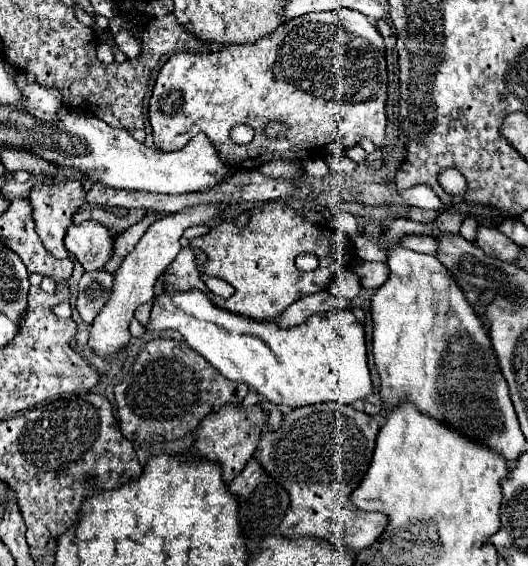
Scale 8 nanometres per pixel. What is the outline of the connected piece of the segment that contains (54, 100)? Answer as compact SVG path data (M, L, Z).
M18 71L18 87L26 91L26 111L44 123L58 123L58 109L62 109L62 95L58 89L48 89L38 83L26 83L22 71Z

